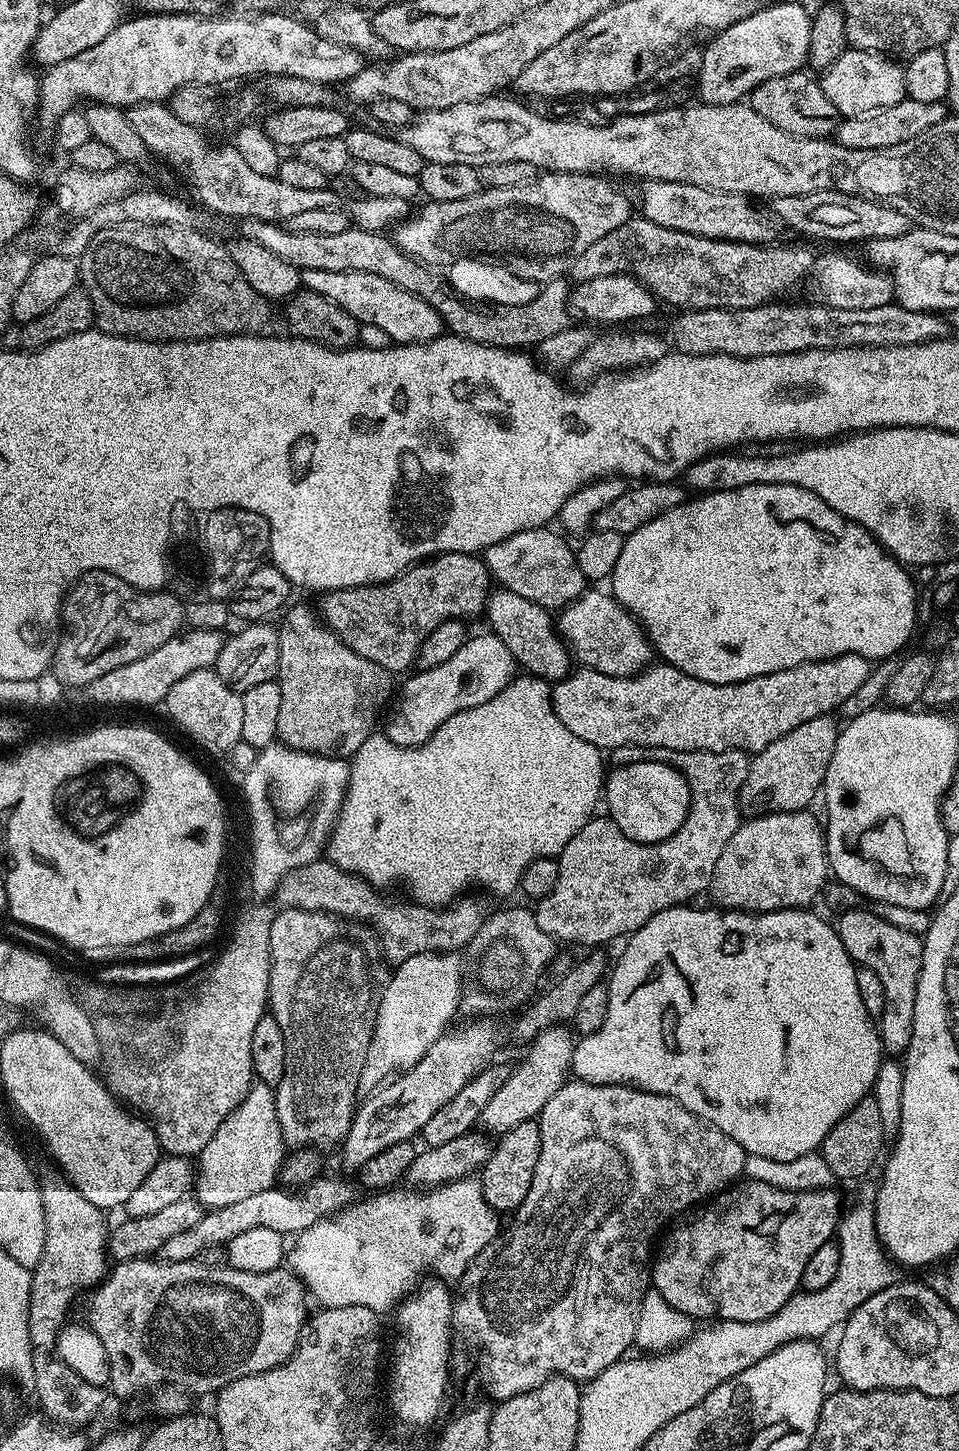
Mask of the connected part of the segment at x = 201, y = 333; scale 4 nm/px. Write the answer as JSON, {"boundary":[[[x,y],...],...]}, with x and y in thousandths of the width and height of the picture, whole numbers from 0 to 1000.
{"boundary":[[[119,154],[116,157],[107,157],[105,160],[98,161],[94,170],[90,170],[88,174],[81,177],[81,184],[83,186],[82,195],[86,196],[88,201],[92,202],[92,205],[96,209],[96,213],[100,215],[99,225],[111,230],[137,232],[140,234],[162,234],[164,236],[170,236],[173,234],[217,234],[220,232],[262,232],[264,230],[274,229],[278,227],[275,225],[279,223],[279,212],[282,212],[282,208],[273,203],[269,203],[265,200],[265,197],[261,197],[261,194],[257,194],[252,186],[242,180],[241,173],[237,170],[233,171],[231,169],[220,165],[219,163],[212,163],[209,159],[204,157],[187,157],[186,156],[177,156],[176,154]]]}

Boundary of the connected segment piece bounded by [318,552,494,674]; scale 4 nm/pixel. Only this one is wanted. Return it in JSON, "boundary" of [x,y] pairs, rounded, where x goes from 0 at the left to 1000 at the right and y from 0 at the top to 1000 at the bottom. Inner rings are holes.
{"boundary":[[[460,380],[435,387],[400,402],[383,402],[341,407],[333,411],[332,424],[353,441],[361,442],[369,451],[386,453],[405,463],[424,464],[432,458],[432,451],[457,431],[466,427],[487,428],[506,421],[515,400],[499,382],[486,380]],[[438,400],[450,400],[442,408]],[[417,422],[421,424],[421,436],[430,442],[417,449]]]}

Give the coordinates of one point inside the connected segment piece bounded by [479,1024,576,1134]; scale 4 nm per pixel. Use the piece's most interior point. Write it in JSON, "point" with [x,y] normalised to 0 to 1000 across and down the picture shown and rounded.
{"point":[568,736]}

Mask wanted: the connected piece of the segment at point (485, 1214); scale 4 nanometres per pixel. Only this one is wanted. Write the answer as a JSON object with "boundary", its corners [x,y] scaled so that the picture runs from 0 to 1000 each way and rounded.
{"boundary":[[[485,812],[483,813],[470,813],[460,819],[446,820],[424,820],[425,822],[413,822],[409,820],[399,821],[397,823],[390,823],[386,827],[376,826],[374,828],[368,828],[363,832],[358,833],[356,835],[348,838],[341,838],[339,841],[333,841],[323,845],[318,849],[312,850],[309,855],[303,855],[302,859],[298,863],[298,871],[306,878],[316,884],[320,892],[331,896],[334,901],[360,901],[361,900],[382,900],[394,906],[408,905],[413,899],[435,887],[438,879],[447,874],[450,877],[456,877],[458,881],[463,884],[479,883],[480,879],[488,875],[490,870],[494,866],[505,861],[513,854],[522,848],[523,844],[520,844],[519,836],[512,833],[503,823],[503,817],[499,813]]]}

